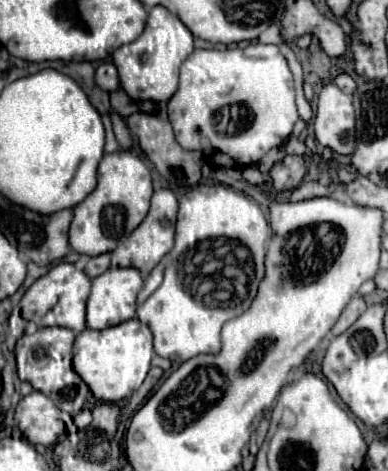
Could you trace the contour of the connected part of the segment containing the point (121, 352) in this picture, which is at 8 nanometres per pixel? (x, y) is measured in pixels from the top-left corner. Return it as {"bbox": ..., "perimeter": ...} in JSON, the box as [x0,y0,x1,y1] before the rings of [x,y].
{"bbox":[73,319,153,403],"perimeter":[[[129,319],[121,325],[93,331],[85,329],[77,335],[73,345],[73,369],[91,389],[93,397],[107,403],[117,403],[131,397],[149,373],[153,357],[153,335],[139,319]]]}

